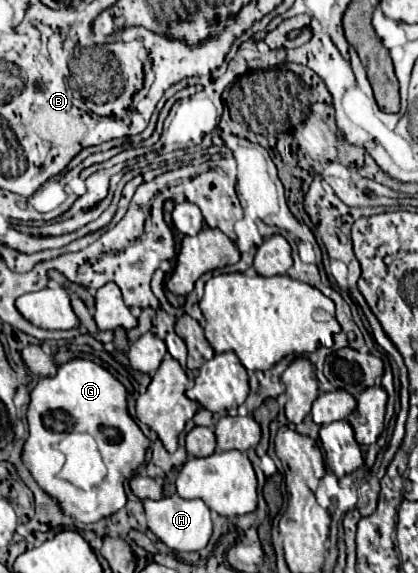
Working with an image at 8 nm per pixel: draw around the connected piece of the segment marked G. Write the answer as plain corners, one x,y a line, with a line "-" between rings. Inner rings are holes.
74,358
58,366
56,376
44,376
34,386
26,416
28,416
30,436
24,444
22,462
30,470
34,480
50,496
58,498
64,514
84,524
92,524
98,522
100,518
118,512
126,504
124,480
144,462
144,454
150,442
128,414
126,388
106,368
84,358
-
58,410
68,412
68,416
72,416
74,422
72,432
88,432
98,442
100,454
104,456
104,480
94,488
78,488
68,480
62,480
56,472
56,464
48,464
48,448
52,448
52,444
56,444
56,440
64,436
66,428
64,424
60,424
62,426
60,430
54,420
54,412

